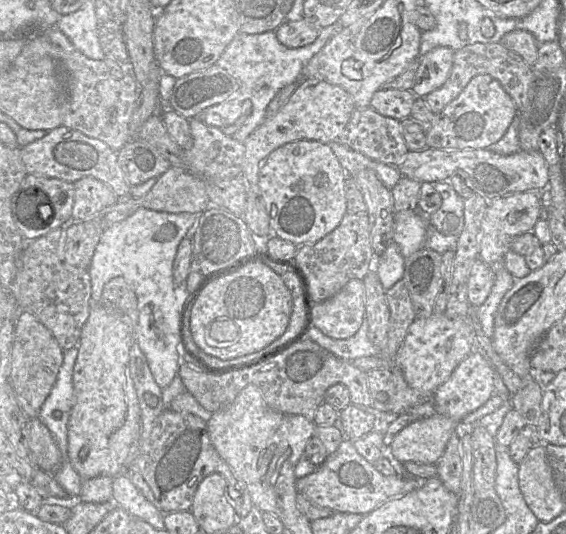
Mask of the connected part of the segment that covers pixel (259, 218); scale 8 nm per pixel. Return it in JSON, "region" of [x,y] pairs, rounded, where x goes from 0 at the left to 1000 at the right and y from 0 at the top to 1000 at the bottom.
{"region":[[[534,148],[527,155],[521,170],[511,182],[507,193],[484,217],[470,219],[468,225],[435,258],[429,266],[433,287],[426,328],[436,339],[436,376],[433,395],[428,404],[422,406],[433,414],[447,438],[470,442],[479,434],[477,406],[470,397],[468,378],[456,346],[456,326],[461,305],[479,285],[511,266],[525,262],[557,262],[569,268],[583,268],[595,264],[627,204],[629,199],[620,178],[606,165],[564,148]]]}

